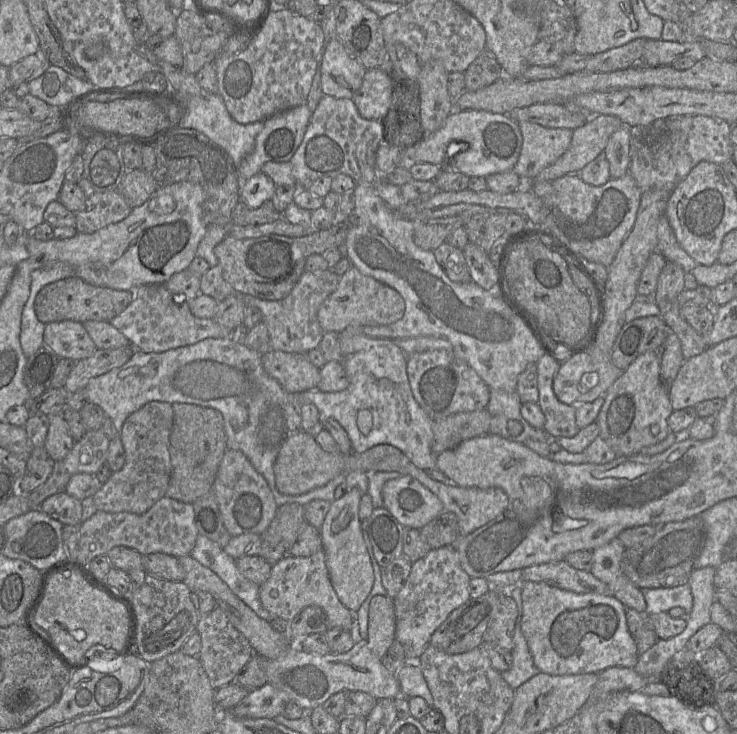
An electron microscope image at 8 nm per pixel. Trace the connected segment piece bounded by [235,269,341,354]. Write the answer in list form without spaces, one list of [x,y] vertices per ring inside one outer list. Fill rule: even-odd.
[[[330,269],[304,271],[291,292],[279,300],[265,300],[240,292],[235,293],[240,295],[246,306],[255,306],[260,310],[262,322],[268,329],[272,350],[306,354],[320,345],[324,331],[317,314],[323,302],[336,290],[340,277]]]

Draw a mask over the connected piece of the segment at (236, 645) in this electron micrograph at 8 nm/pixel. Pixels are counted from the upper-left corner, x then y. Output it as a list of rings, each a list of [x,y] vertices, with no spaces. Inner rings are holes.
[[[218,606],[208,615],[200,618],[197,631],[201,637],[201,651],[197,657],[212,686],[218,689],[233,682],[237,674],[255,654],[247,638],[234,627],[225,611]]]

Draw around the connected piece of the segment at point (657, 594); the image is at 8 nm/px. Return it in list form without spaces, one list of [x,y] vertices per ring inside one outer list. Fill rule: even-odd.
[[[688,584],[671,588],[641,589],[647,604],[646,614],[668,612],[674,607],[683,608],[689,615],[693,607],[693,595]]]

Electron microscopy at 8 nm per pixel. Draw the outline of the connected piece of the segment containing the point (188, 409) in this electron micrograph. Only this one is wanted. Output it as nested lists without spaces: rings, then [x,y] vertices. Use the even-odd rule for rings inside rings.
[[[172,404],[174,418],[169,440],[172,474],[166,496],[191,503],[212,490],[223,455],[227,450],[224,419],[217,409],[197,404]]]

